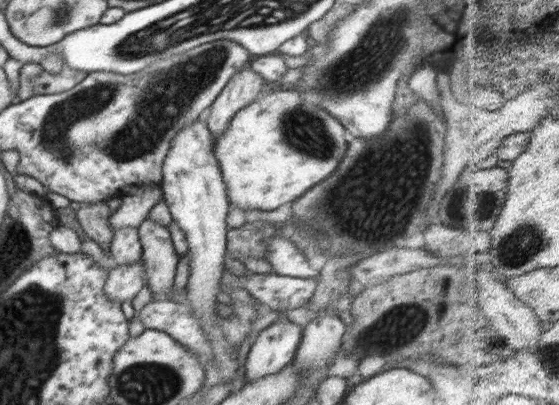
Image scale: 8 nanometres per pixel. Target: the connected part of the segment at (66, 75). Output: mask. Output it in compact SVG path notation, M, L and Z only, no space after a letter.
M63 66L60 72L51 74L50 72L42 71L37 79L31 81L32 92L38 95L54 95L58 93L64 93L70 91L78 83L81 83L85 77L86 73L82 71L74 70L70 66Z

